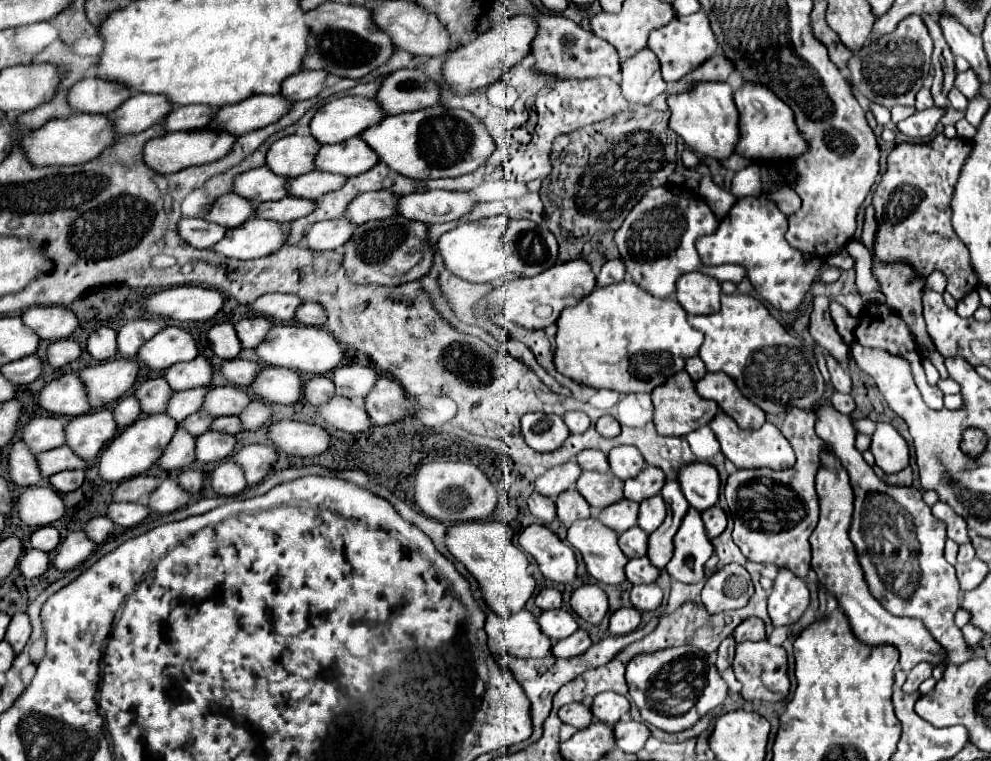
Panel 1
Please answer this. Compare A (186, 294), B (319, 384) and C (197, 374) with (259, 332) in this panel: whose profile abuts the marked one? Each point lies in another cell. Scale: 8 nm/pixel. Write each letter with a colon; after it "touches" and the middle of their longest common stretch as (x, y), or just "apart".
A: apart
B: apart
C: apart

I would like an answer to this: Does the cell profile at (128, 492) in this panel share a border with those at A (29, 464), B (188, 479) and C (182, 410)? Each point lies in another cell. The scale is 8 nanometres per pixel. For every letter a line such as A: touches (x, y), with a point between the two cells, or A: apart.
A: apart
B: apart
C: apart

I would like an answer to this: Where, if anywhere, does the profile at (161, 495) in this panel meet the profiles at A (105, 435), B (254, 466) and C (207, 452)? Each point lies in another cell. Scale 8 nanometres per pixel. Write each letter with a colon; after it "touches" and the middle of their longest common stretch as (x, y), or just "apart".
A: apart
B: apart
C: apart

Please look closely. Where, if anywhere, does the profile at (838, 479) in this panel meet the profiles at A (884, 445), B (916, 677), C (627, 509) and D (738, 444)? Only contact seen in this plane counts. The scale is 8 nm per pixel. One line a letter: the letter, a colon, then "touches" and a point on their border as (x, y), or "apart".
A: apart
B: touches (921, 662)
C: apart
D: apart

